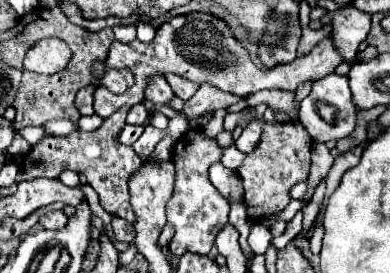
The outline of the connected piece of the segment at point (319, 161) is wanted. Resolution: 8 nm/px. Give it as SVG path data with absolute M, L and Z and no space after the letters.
M313 144L313 152L311 152L311 174L309 174L309 192L301 198L303 204L307 204L319 184L319 180L323 180L329 172L329 168L333 166L333 156L329 152L329 148L325 144Z

